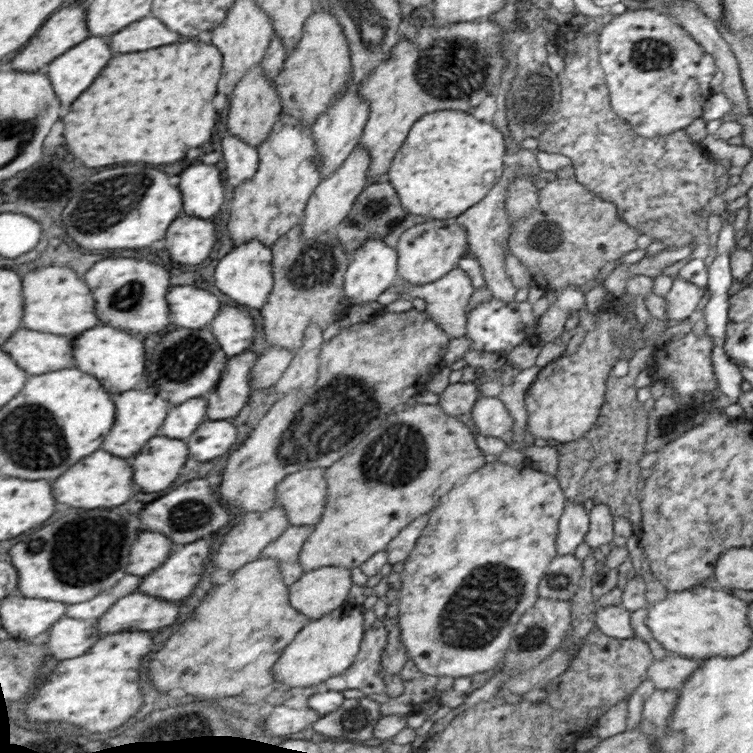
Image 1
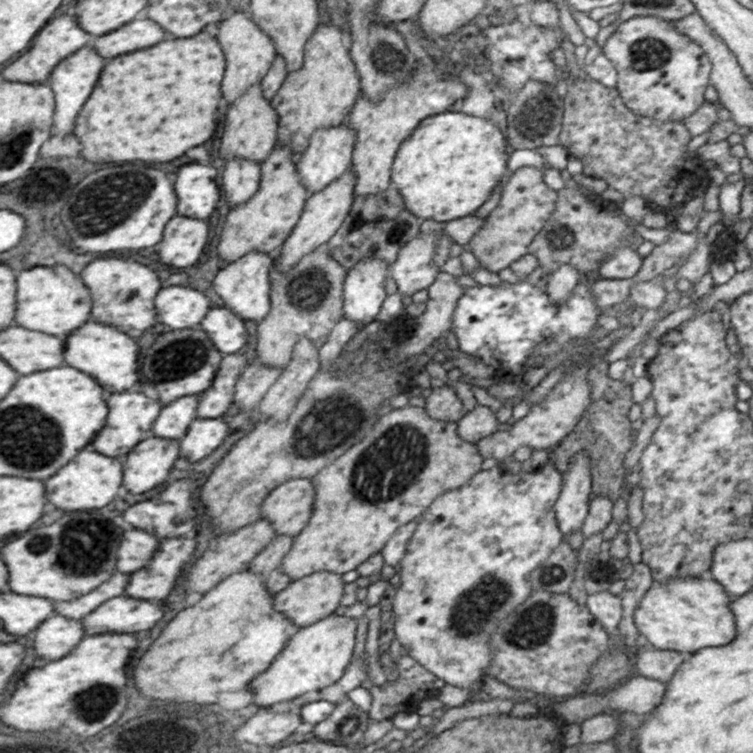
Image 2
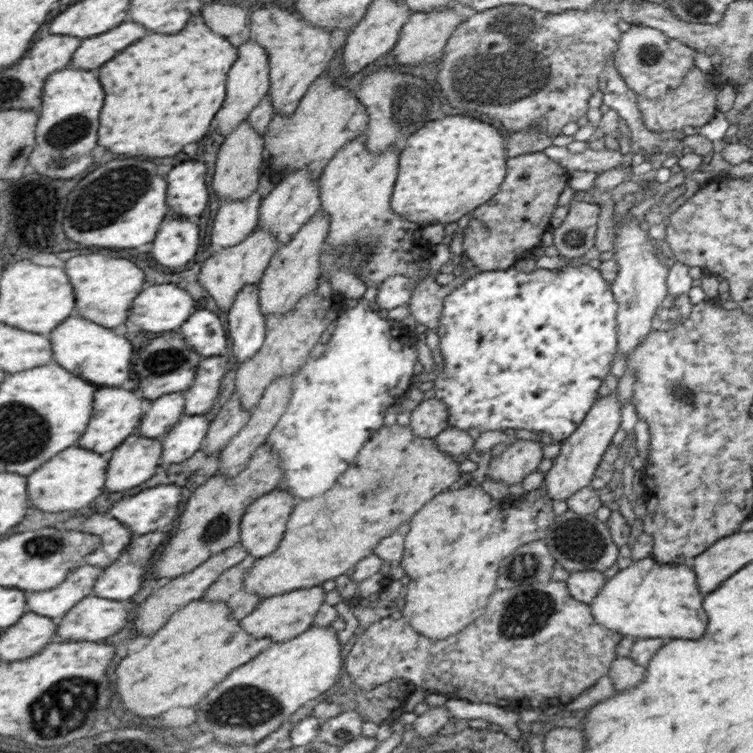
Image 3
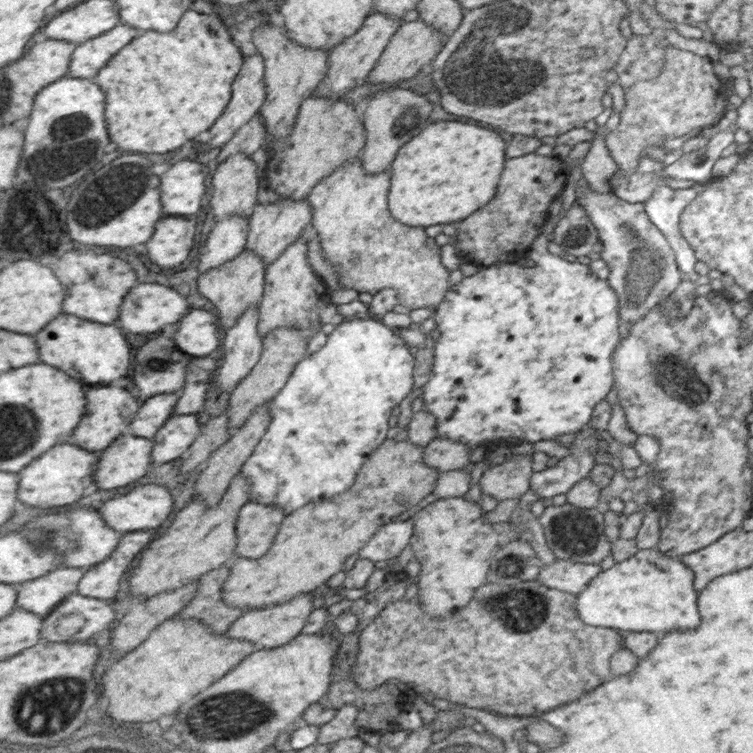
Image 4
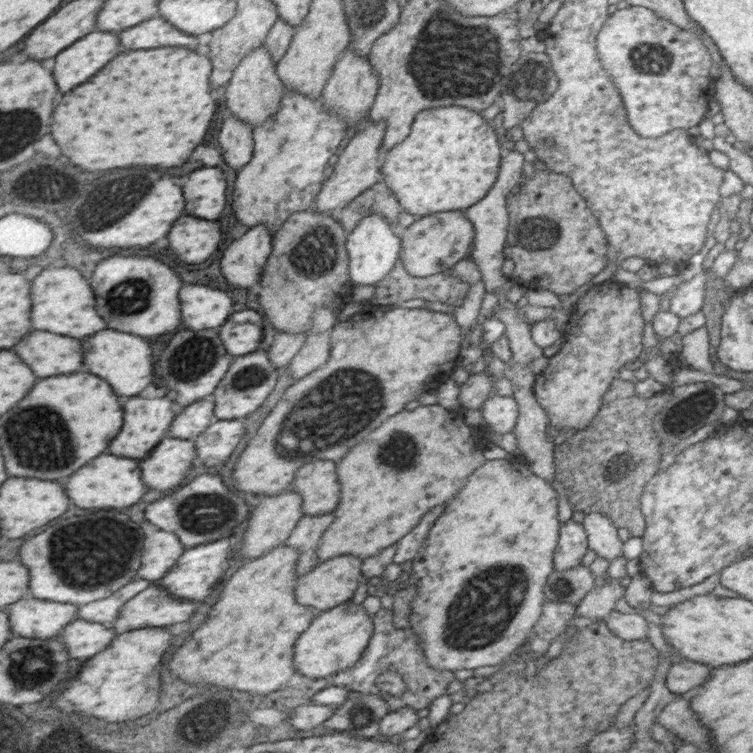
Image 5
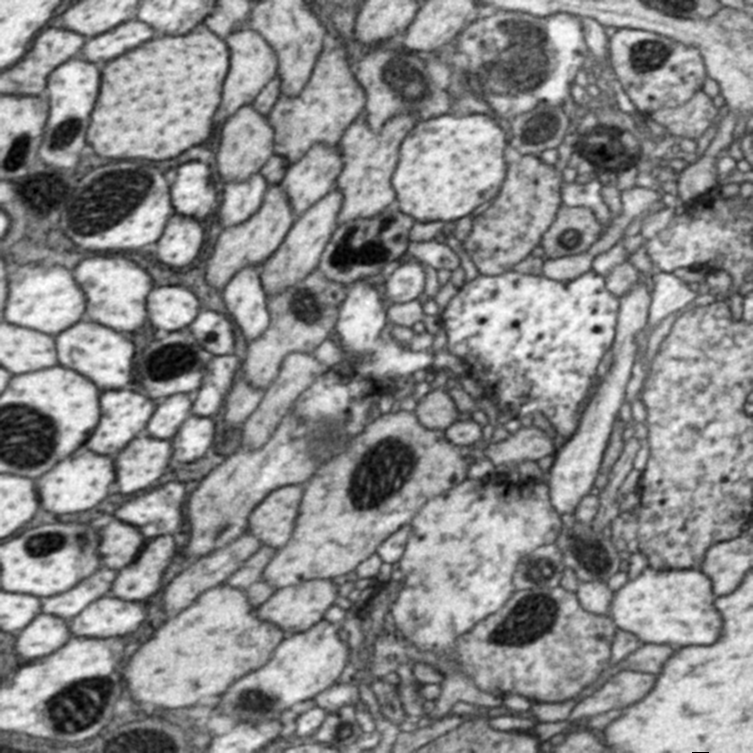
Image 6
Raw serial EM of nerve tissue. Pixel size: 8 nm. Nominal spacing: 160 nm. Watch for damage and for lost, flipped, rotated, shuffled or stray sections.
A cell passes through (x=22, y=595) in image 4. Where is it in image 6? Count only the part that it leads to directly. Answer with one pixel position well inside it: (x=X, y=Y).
(x=72, y=604)

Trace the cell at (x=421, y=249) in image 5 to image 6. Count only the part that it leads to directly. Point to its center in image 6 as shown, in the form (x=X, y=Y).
(x=406, y=284)

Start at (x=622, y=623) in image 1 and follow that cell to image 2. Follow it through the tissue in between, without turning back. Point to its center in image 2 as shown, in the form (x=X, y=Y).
(x=606, y=607)

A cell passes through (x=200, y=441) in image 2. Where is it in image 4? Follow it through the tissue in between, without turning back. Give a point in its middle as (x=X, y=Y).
(x=176, y=438)

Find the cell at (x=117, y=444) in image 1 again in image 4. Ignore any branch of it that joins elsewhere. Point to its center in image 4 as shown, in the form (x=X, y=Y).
(x=111, y=410)

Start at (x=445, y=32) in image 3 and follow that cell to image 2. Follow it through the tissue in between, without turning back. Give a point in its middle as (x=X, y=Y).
(x=454, y=4)

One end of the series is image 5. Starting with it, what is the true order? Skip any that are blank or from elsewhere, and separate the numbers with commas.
5, 1, 2, 6, 3, 4

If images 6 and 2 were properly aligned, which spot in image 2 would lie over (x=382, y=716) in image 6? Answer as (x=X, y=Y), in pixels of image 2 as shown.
(x=382, y=716)

